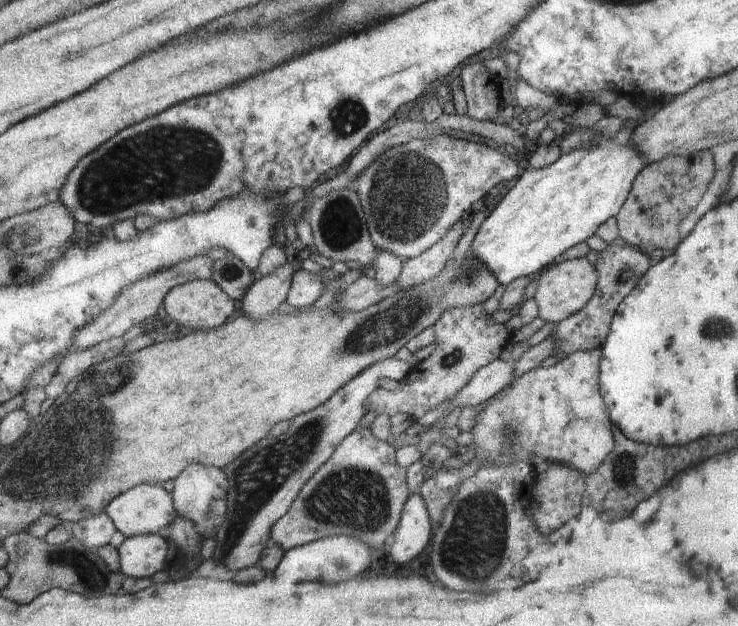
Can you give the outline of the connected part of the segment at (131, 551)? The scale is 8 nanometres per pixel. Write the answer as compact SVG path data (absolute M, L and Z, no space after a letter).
M165 533L150 536L131 536L121 544L123 572L134 578L154 576L168 567L168 538Z

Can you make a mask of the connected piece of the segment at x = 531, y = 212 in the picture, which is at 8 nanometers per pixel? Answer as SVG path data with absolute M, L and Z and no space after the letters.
M604 138L596 146L586 150L572 150L561 154L554 164L539 168L527 169L516 180L516 184L504 196L501 202L486 216L471 243L469 251L486 264L494 278L508 286L521 276L535 277L554 262L564 257L564 253L576 244L585 243L610 216L617 216L624 200L632 188L632 180L647 165L644 156L632 146L616 144Z

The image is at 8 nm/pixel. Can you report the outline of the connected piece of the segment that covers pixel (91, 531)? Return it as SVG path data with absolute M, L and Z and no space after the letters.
M106 512L74 522L73 534L90 548L104 548L112 542L119 528Z

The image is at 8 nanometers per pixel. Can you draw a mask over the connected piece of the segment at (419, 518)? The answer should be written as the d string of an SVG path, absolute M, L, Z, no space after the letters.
M414 493L402 511L401 524L390 548L390 558L398 564L404 564L414 560L418 554L427 552L434 527L424 500L419 493Z

